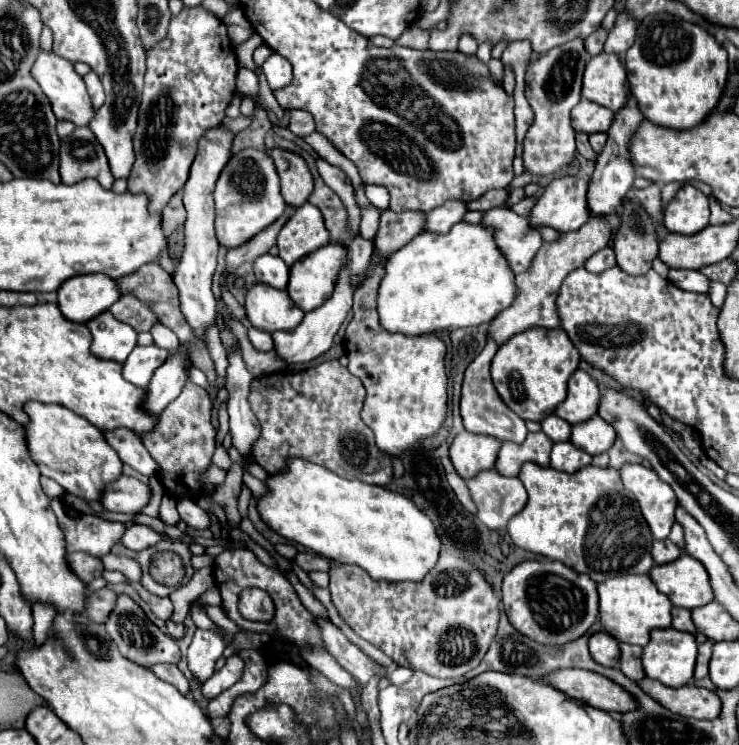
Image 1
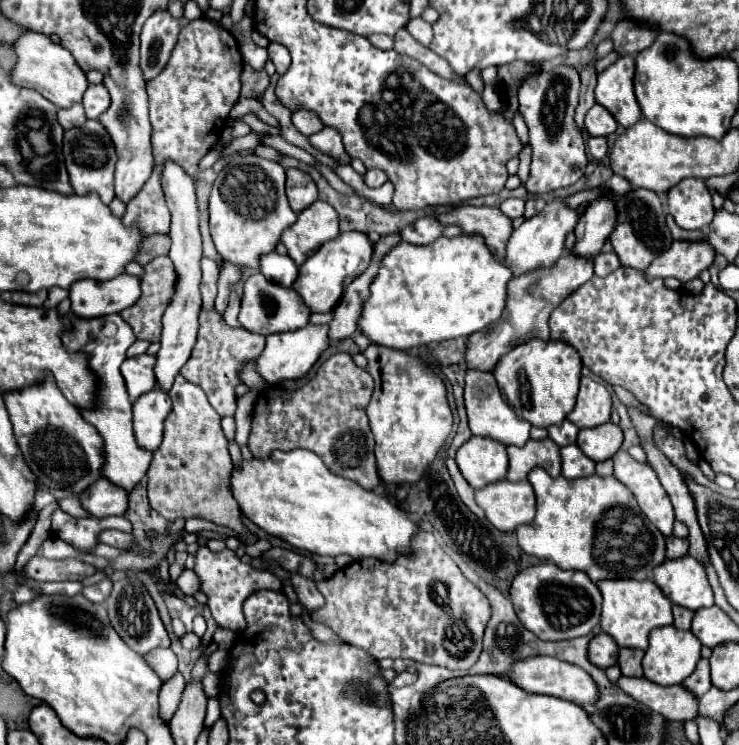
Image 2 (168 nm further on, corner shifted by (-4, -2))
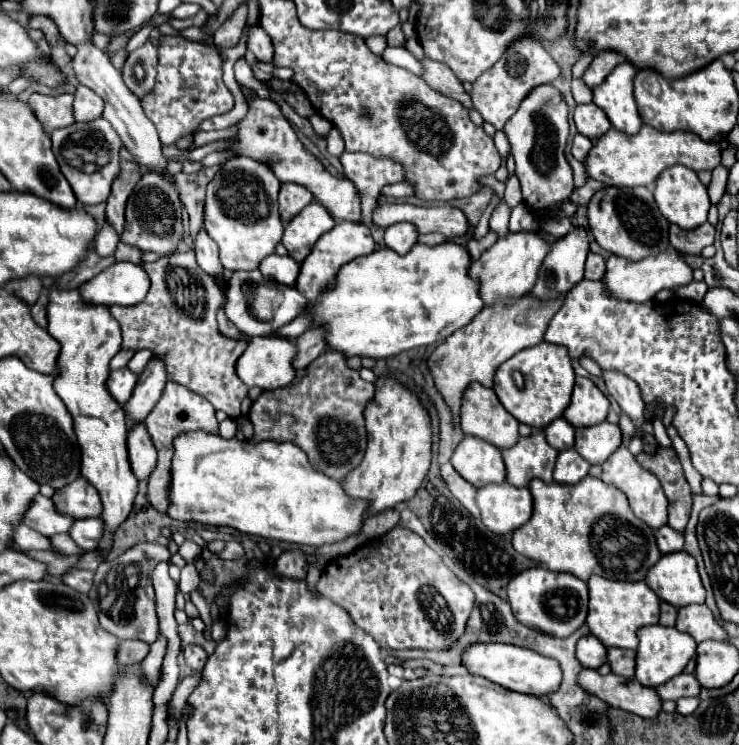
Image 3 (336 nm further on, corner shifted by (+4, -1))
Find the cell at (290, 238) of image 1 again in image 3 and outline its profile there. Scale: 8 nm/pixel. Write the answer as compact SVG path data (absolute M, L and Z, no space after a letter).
M311 201L299 215L295 215L287 225L281 243L287 247L289 257L301 263L313 249L315 241L335 227L331 213L317 201Z

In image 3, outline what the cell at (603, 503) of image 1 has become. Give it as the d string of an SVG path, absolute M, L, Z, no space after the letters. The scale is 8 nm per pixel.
M587 475L575 485L531 479L529 491L533 495L533 515L513 533L513 547L525 557L545 563L549 571L565 571L583 581L591 573L619 581L641 581L659 561L653 529L631 515L627 497L615 485Z

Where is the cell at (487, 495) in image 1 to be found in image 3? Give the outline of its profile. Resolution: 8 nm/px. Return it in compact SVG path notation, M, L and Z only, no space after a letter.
M495 483L477 489L477 507L481 509L483 525L505 535L519 529L531 517L531 493L527 487L511 487L509 483Z

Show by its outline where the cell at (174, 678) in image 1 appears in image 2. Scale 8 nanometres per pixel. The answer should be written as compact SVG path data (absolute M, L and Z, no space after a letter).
M157 648L151 654L143 656L149 668L165 682L177 672L177 656L173 654L171 648Z

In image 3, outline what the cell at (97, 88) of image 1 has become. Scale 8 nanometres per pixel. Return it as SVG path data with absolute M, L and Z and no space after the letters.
M77 85L77 91L75 91L75 119L77 121L91 121L91 119L99 119L103 115L103 99L83 87L83 85Z

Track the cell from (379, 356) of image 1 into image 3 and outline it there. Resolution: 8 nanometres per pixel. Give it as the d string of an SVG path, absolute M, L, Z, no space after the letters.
M385 377L383 381L375 381L375 397L365 405L365 427L367 427L367 449L363 461L347 475L343 489L353 499L367 499L371 503L371 515L381 513L385 509L395 509L397 503L409 501L417 489L421 487L429 465L431 465L431 445L433 445L433 431L431 431L431 417L427 407L421 403L421 399L407 389L397 379Z

